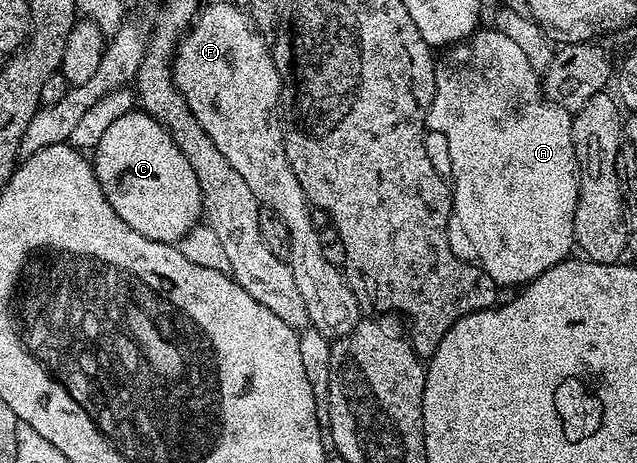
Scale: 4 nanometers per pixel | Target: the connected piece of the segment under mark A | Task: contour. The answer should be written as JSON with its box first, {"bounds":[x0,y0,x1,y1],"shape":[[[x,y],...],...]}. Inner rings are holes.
{"bounds":[425,29,578,288],"shape":[[[479,29],[470,35],[463,43],[455,43],[453,47],[443,50],[440,58],[434,64],[436,73],[436,93],[426,112],[425,126],[430,127],[438,135],[446,138],[446,155],[450,158],[449,178],[452,180],[452,194],[454,197],[453,218],[456,227],[466,234],[470,247],[475,251],[476,262],[483,271],[492,277],[492,281],[498,283],[499,288],[525,285],[532,282],[540,273],[552,269],[552,265],[563,263],[565,259],[571,258],[575,250],[574,241],[574,214],[576,213],[576,201],[578,200],[578,158],[574,152],[574,138],[572,137],[572,115],[563,107],[557,107],[542,94],[542,85],[539,72],[532,69],[528,57],[513,43],[504,33],[496,29]]]}

